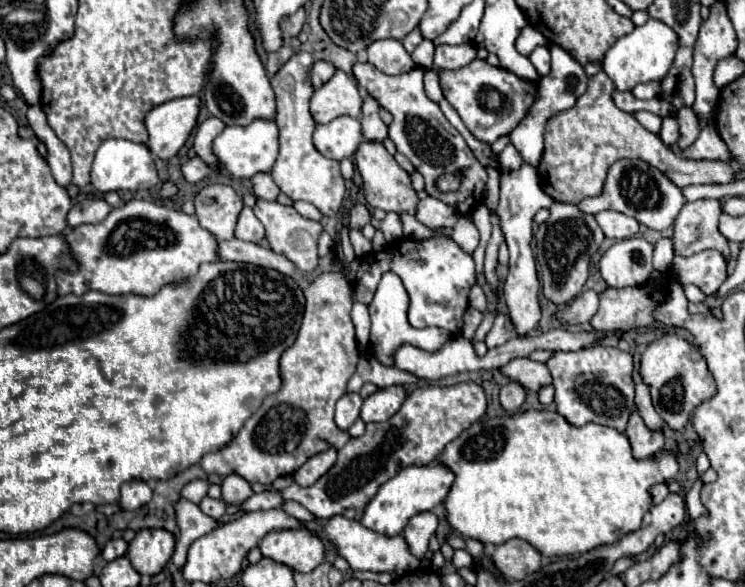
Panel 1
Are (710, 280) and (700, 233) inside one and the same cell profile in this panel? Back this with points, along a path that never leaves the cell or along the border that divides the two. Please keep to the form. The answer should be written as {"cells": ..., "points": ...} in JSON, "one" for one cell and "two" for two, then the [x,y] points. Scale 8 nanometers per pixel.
{"cells":"two","points":[[675,255],[680,257],[689,257],[693,254],[702,252],[703,250],[714,248],[719,250],[719,252],[722,252],[728,261]]}

